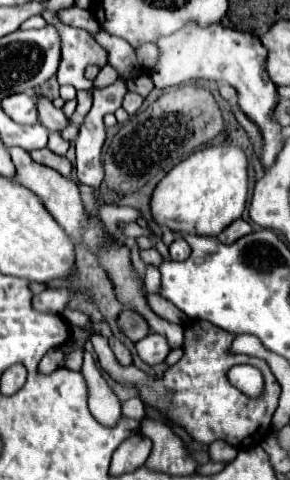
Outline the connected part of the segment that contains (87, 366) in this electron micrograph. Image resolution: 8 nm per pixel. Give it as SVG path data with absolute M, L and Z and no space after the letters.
M85 352L85 356L83 356L83 366L81 366L79 372L83 374L83 378L87 382L91 414L103 426L113 428L121 420L121 416L123 416L121 402L117 400L113 390L107 386L105 378L101 376L101 370L99 370L95 358L89 352Z

